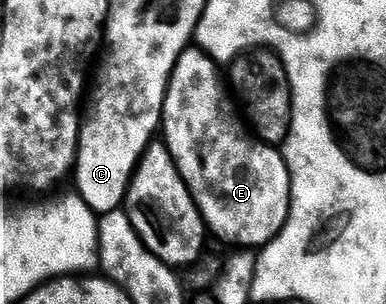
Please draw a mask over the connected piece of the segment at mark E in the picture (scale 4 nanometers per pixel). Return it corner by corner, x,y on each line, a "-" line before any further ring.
187,47
182,51
165,92
163,141
195,199
208,232
230,241
233,247
264,247
279,235
289,218
289,168
274,146
266,145
247,131
230,94
227,89
225,94
221,86
217,69
218,62
202,49

